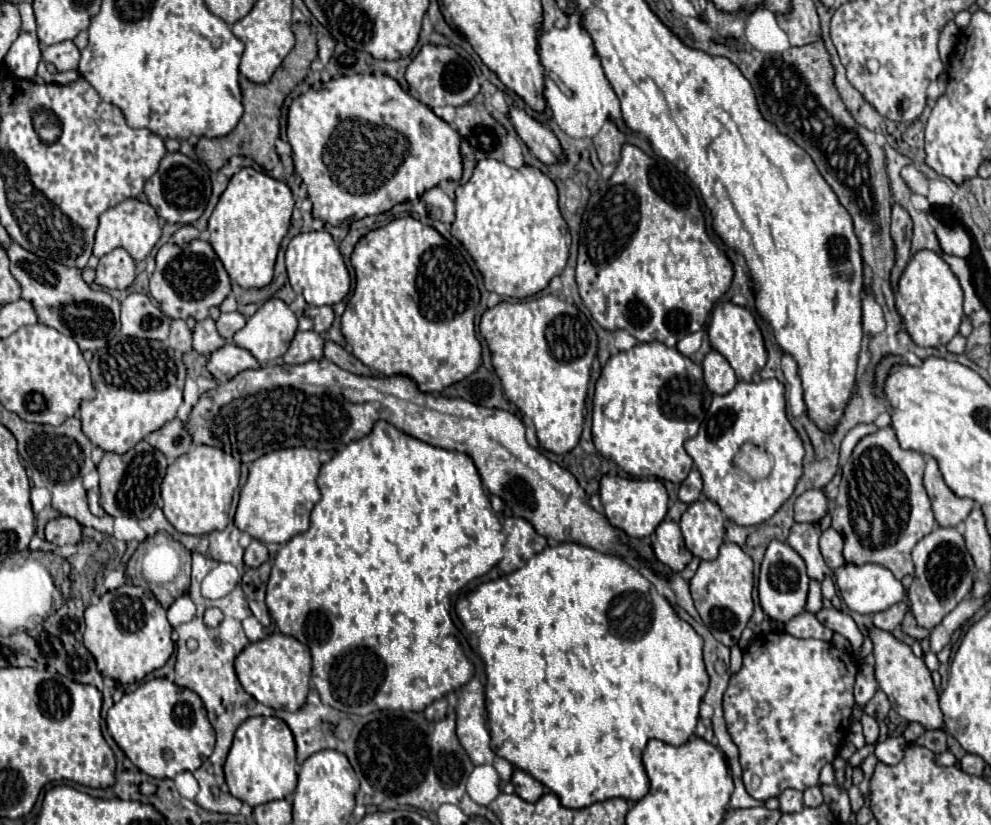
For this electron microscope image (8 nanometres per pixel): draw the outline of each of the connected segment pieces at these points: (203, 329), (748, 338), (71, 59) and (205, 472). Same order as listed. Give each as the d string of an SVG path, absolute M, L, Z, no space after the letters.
M211 318L197 322L197 326L193 330L193 348L199 354L209 358L215 350L223 348L225 344L227 344L227 340L219 334L219 330Z
M719 302L713 308L711 314L711 322L709 322L709 342L713 346L713 350L721 352L727 362L731 364L731 368L735 370L739 380L751 382L753 374L761 372L763 366L767 364L767 350L765 350L765 342L763 342L763 334L755 322L755 316L741 306L735 306L733 302Z
M71 40L43 48L43 60L51 62L57 68L57 72L77 70L79 58L81 58L81 52Z
M199 444L191 452L179 456L169 468L161 484L163 514L183 534L209 534L223 530L229 522L229 506L235 488L239 486L239 462L219 448Z

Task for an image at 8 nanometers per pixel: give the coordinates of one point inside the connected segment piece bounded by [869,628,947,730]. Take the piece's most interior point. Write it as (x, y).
(905, 679)

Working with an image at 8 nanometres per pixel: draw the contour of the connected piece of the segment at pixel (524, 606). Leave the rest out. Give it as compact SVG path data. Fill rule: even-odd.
M575 542L547 546L543 552L535 554L523 568L499 580L481 584L473 592L461 594L455 604L455 610L461 618L470 646L479 654L485 666L485 702L493 752L509 760L513 766L531 774L543 786L547 786L553 794L559 796L565 808L585 808L609 798L625 798L633 802L641 800L649 790L649 776L641 762L641 752L645 750L647 740L657 738L665 740L671 746L681 746L693 736L699 720L699 704L709 688L709 676L703 664L703 638L693 630L689 622L681 620L673 606L667 602L667 598L661 596L655 586L635 568L631 568L623 558L603 554L599 550Z

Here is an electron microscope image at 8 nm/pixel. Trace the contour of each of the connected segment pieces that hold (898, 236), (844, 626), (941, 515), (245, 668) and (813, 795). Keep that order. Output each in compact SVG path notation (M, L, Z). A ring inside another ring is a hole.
M893 204L893 218L891 218L891 236L897 246L897 260L891 272L893 286L897 284L899 276L903 274L907 262L911 260L911 236L913 236L913 222L909 212L901 204Z
M823 608L821 612L817 612L817 616L819 616L819 622L823 626L831 628L833 632L843 634L851 642L855 654L861 652L861 646L863 646L865 636L863 636L861 628L857 626L857 622L849 614L843 614L841 610L835 610L835 608Z
M927 458L927 468L925 468L925 490L933 502L933 512L935 520L939 526L945 528L955 528L959 526L969 512L973 510L973 500L969 498L959 498L955 496L949 486L945 484L937 462L933 458Z
M271 634L265 640L249 644L235 660L235 670L241 686L257 702L283 708L289 712L301 710L307 700L309 680L311 680L311 652L299 640L285 634Z
M813 786L805 790L805 806L819 806L823 802L821 786Z

